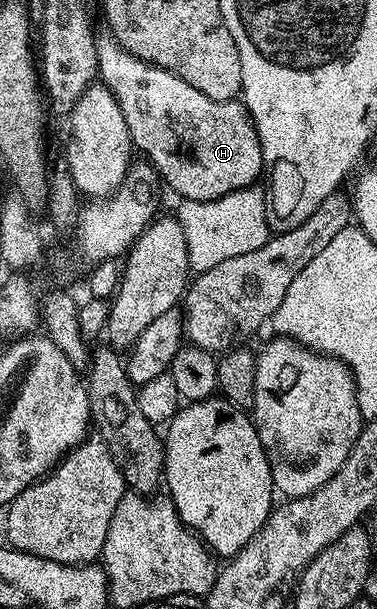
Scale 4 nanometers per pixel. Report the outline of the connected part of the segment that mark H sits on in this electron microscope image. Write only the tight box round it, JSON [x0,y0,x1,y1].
[96,34,261,200]

